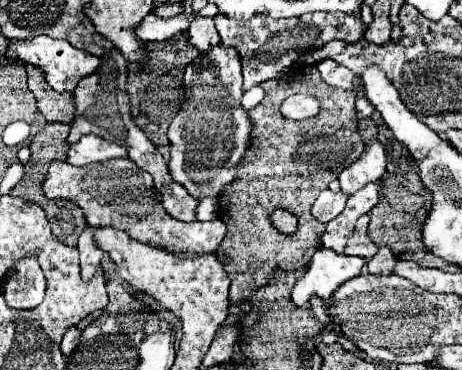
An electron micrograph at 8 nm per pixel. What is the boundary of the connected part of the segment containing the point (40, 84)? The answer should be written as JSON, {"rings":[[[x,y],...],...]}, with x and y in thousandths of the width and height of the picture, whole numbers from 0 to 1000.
{"rings":[[[61,176],[61,241],[74,251],[82,273],[82,295],[100,316],[100,327],[134,327],[156,332],[160,322],[160,268],[152,251],[117,246],[104,219],[95,219],[95,197],[82,181]]]}

